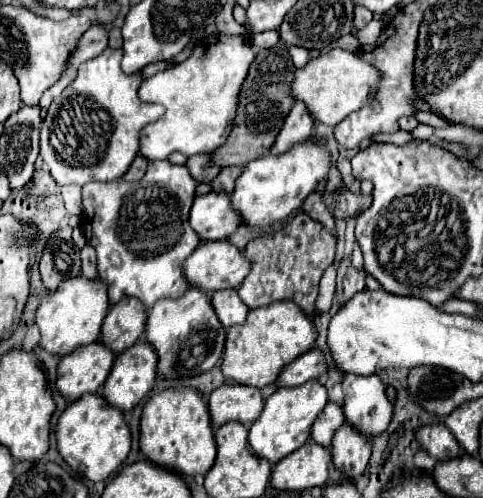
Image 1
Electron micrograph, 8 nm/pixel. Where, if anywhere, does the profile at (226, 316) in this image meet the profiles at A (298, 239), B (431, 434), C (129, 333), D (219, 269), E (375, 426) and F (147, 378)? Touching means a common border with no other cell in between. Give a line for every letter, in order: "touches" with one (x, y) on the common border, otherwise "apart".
A: touches (242, 299)
B: apart
C: apart
D: touches (224, 288)
E: apart
F: apart

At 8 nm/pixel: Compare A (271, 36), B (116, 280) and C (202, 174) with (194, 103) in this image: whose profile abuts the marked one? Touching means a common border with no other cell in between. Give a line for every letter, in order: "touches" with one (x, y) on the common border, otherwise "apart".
A: touches (252, 44)
B: touches (158, 159)
C: touches (200, 153)

